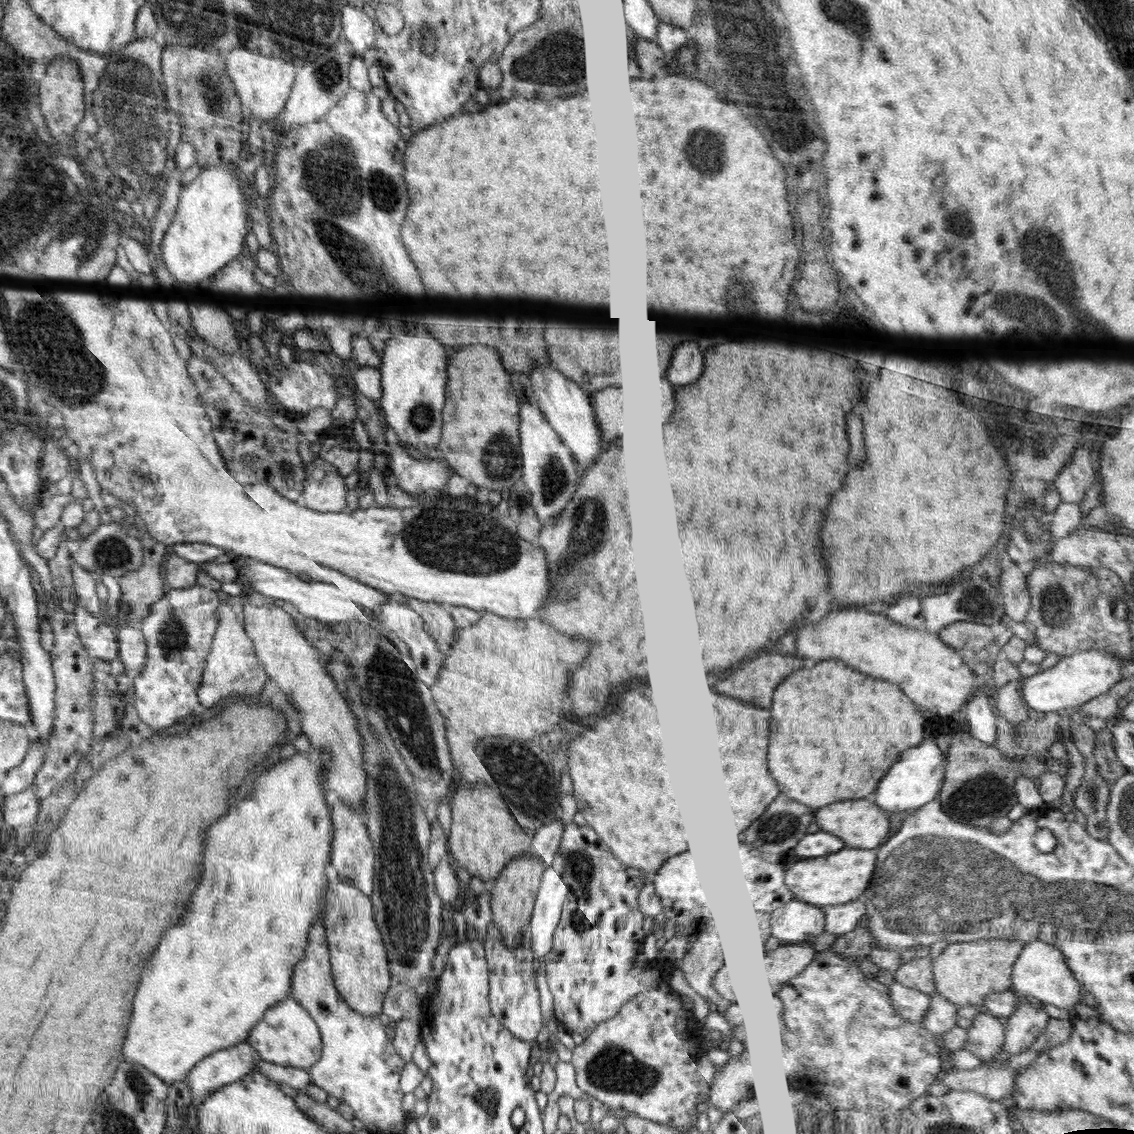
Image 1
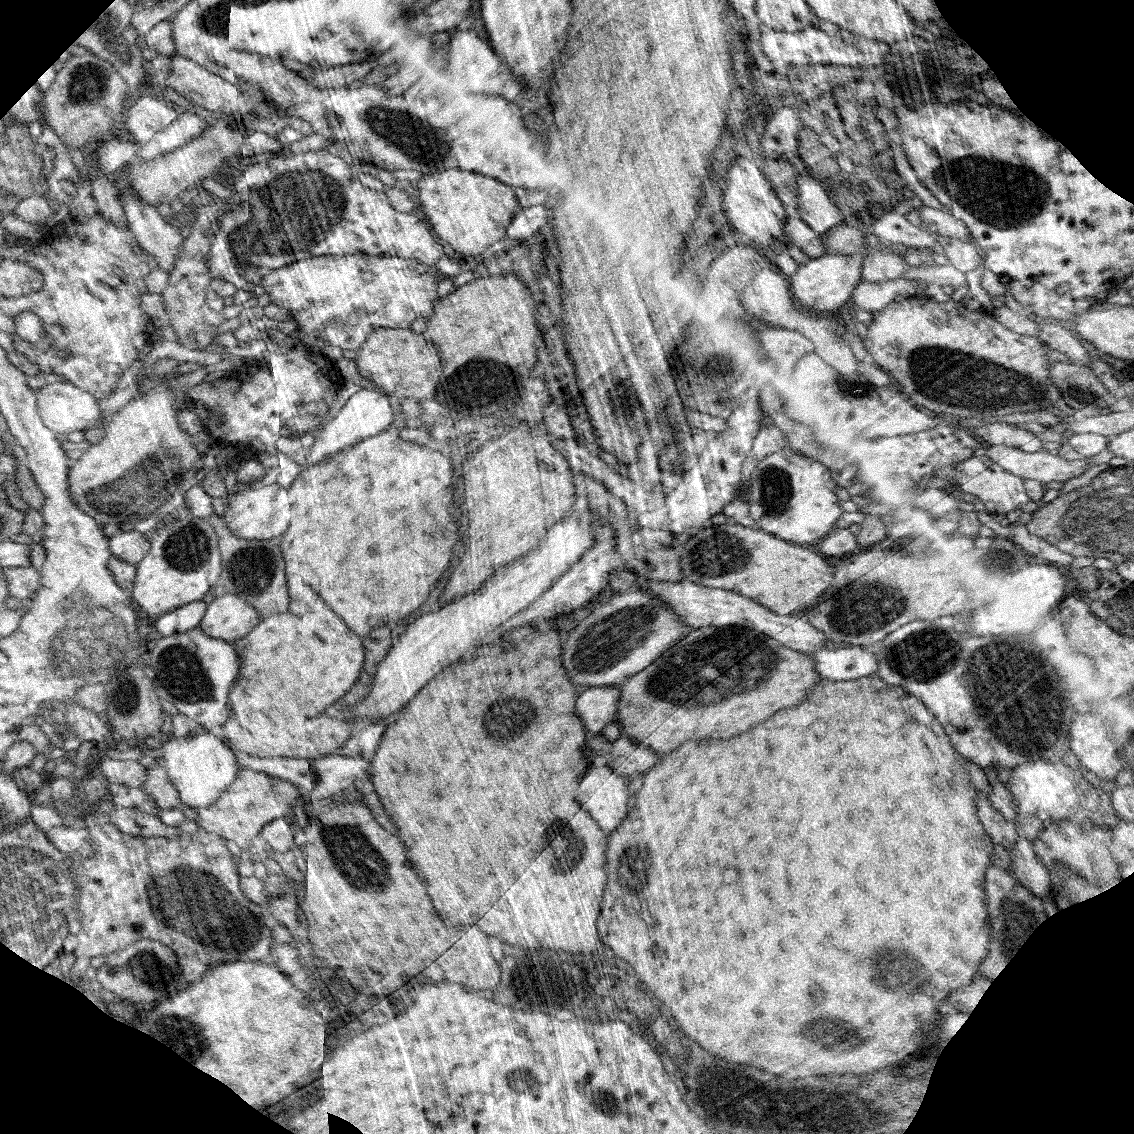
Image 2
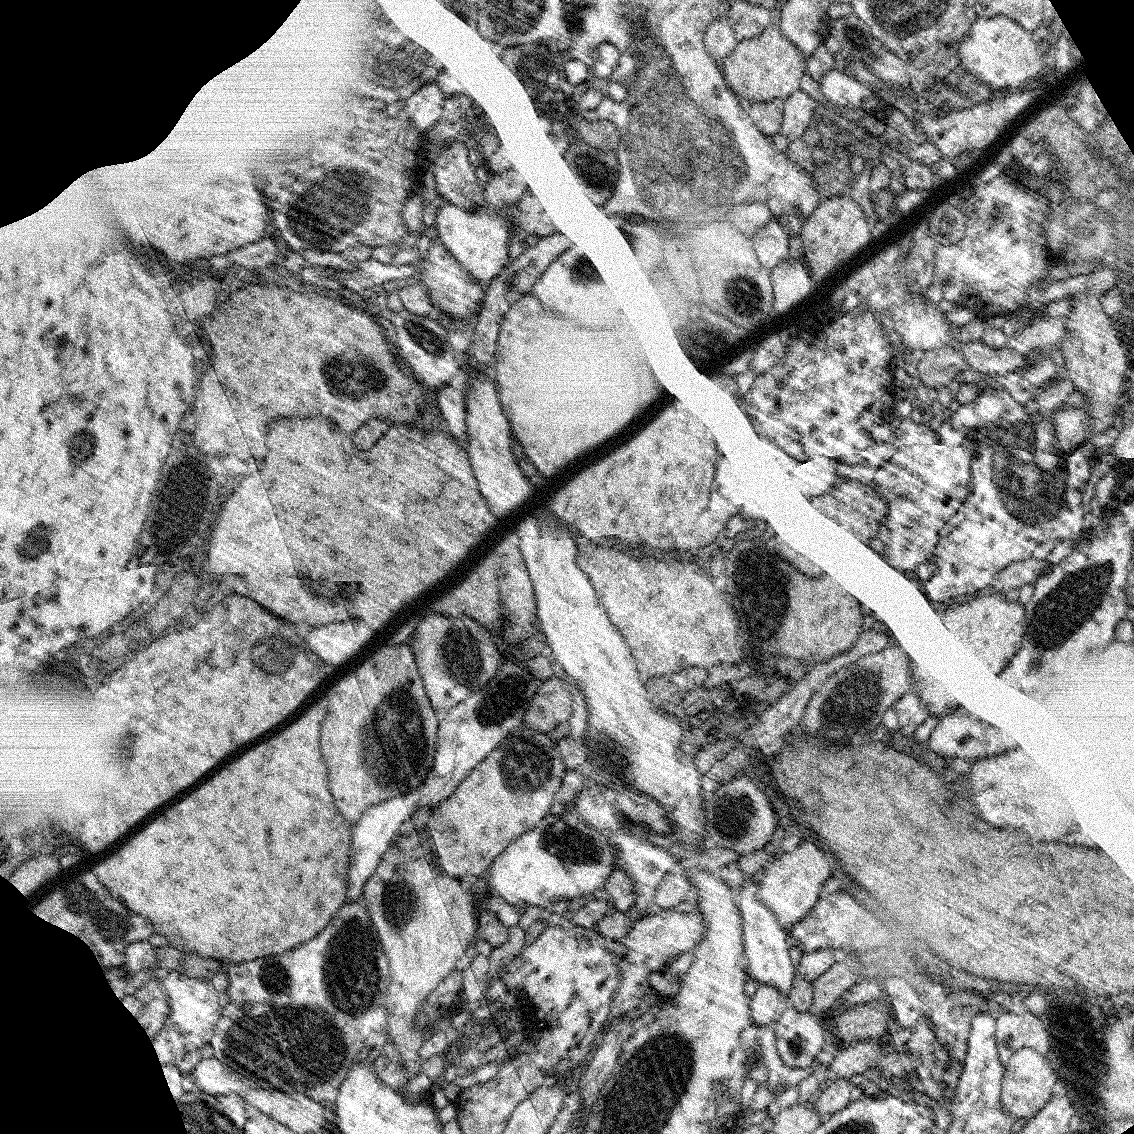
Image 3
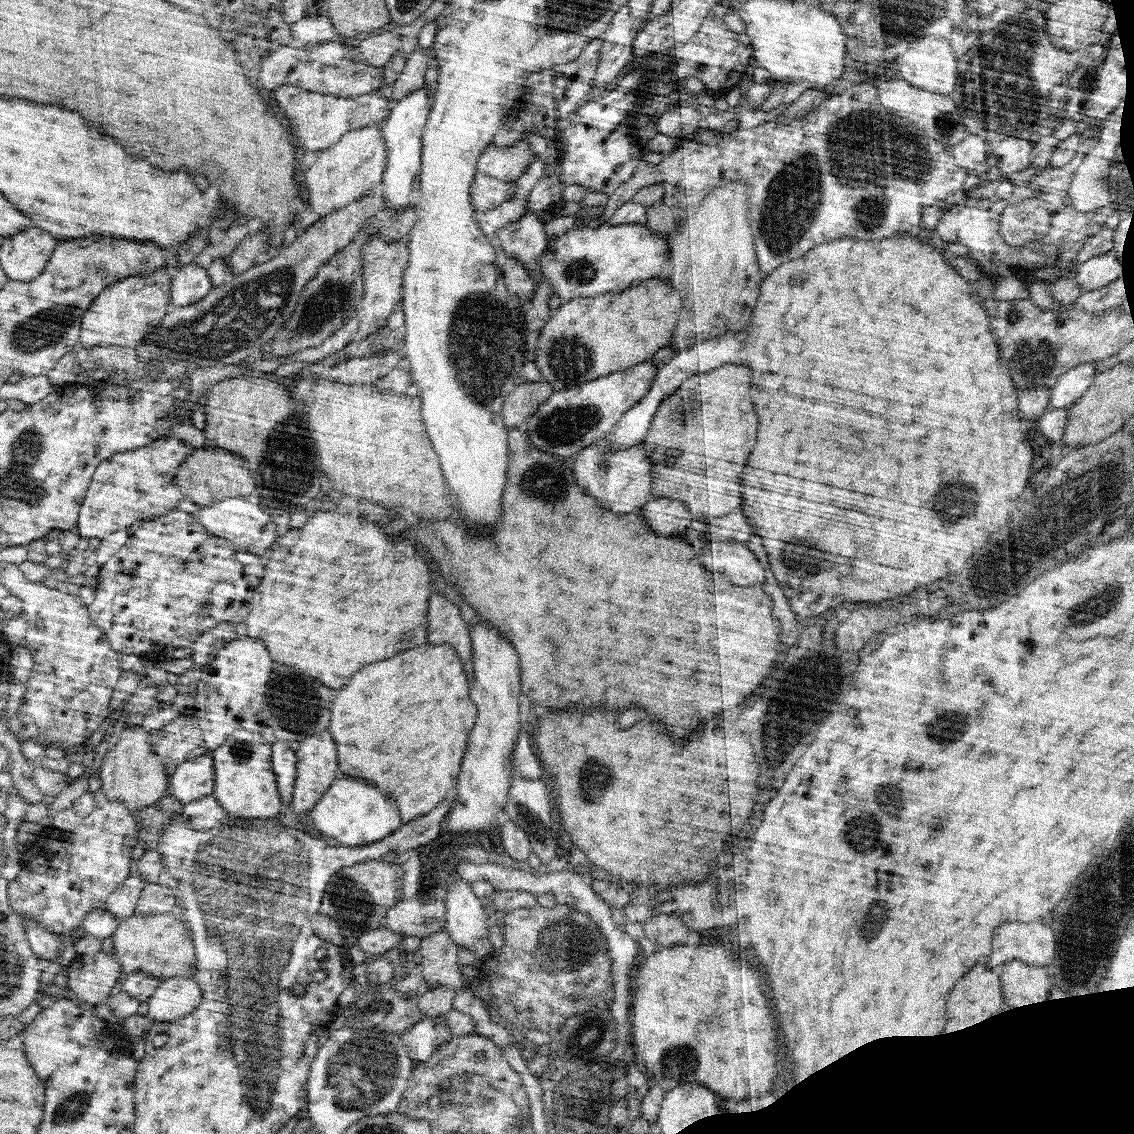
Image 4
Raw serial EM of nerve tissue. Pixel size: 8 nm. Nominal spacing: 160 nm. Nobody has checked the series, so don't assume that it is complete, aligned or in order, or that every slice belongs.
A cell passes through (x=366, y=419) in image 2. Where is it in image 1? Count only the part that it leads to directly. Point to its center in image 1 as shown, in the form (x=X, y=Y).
(x=554, y=891)

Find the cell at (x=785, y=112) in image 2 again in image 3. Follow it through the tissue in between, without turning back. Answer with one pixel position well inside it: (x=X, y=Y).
(x=905, y=1005)

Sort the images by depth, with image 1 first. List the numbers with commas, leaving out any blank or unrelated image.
1, 4, 3, 2

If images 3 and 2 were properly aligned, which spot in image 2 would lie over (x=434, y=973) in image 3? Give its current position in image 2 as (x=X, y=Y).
(x=907, y=578)

